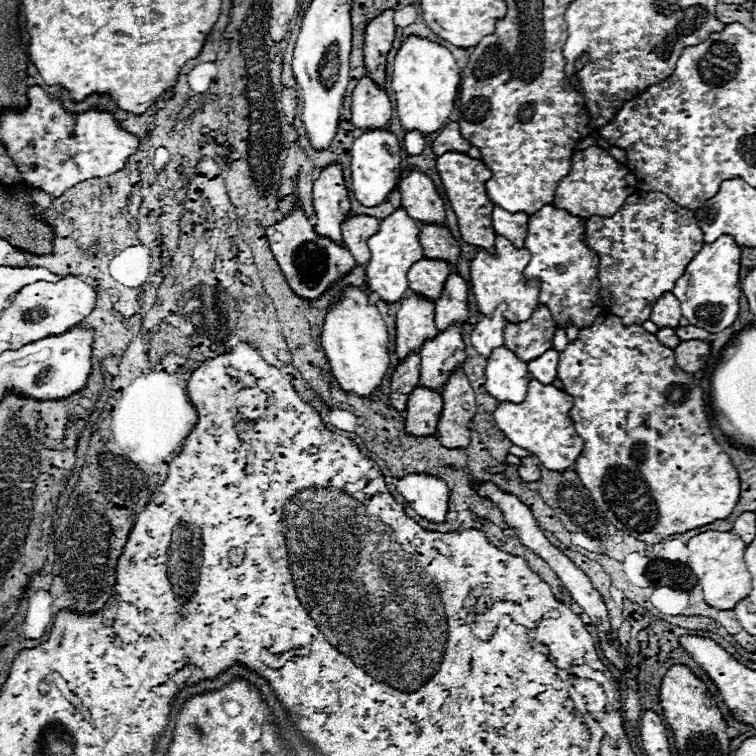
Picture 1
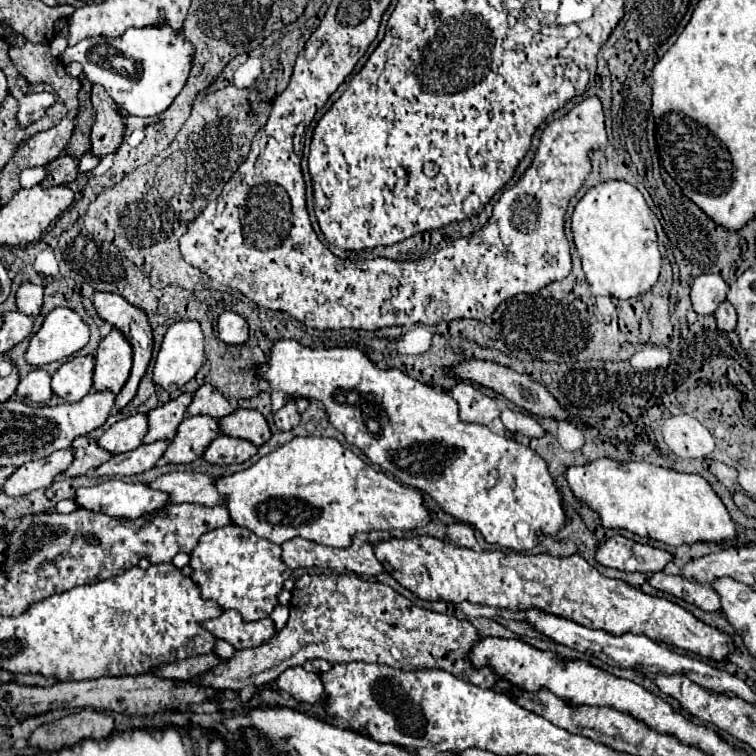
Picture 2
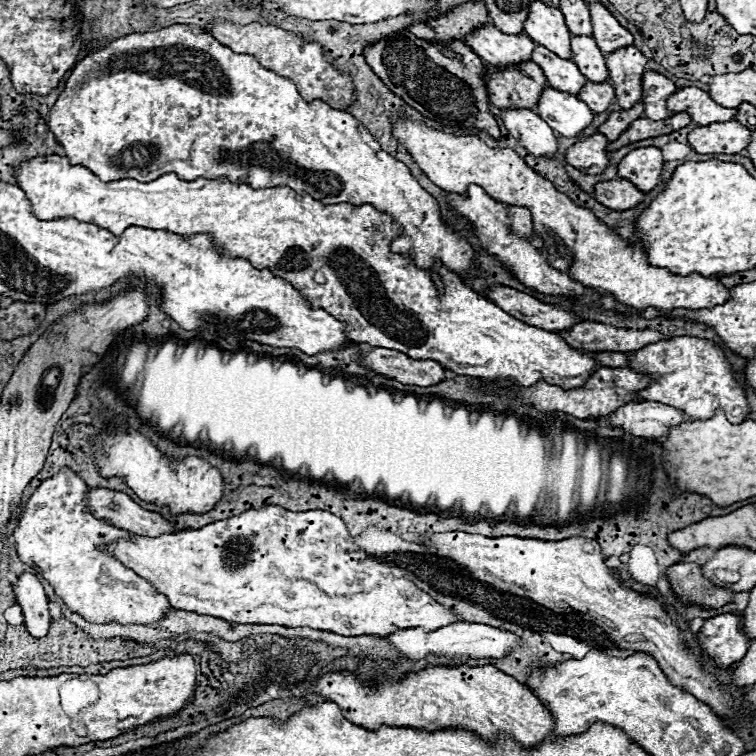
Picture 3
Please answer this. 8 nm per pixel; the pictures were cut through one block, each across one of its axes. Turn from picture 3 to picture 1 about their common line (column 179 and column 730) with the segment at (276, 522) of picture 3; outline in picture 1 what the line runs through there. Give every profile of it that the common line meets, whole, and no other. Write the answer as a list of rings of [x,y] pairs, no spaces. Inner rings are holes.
[[[708,530],[708,532],[702,532],[688,540],[688,550],[690,550],[688,566],[698,576],[698,582],[704,592],[704,600],[712,608],[732,610],[738,600],[748,596],[752,576],[744,564],[744,558],[742,558],[744,548],[746,548],[746,544],[740,540],[740,536],[736,536],[732,532]]]

